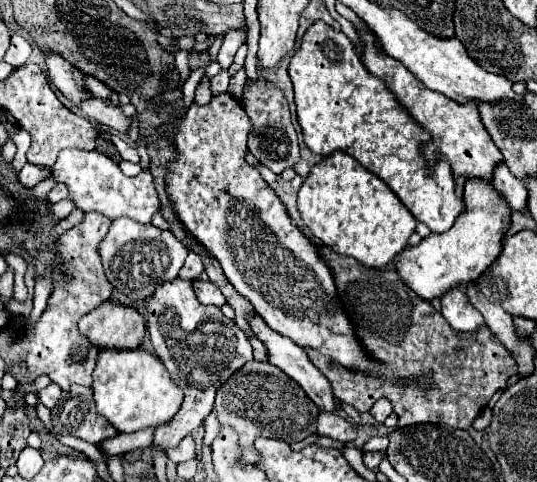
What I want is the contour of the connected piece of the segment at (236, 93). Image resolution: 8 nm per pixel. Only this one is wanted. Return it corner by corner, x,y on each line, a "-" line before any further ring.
239,70
237,76
233,76
231,82
229,82
229,94
231,94
237,102
241,102
241,92
243,92
245,80
247,80
247,74
245,74
243,70

